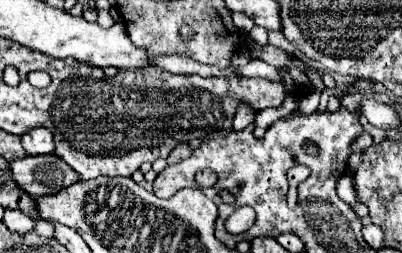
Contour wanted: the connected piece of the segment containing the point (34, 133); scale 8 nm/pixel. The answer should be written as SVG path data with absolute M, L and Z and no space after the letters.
M32 128L22 136L22 146L26 154L52 154L54 152L54 138L48 128Z

